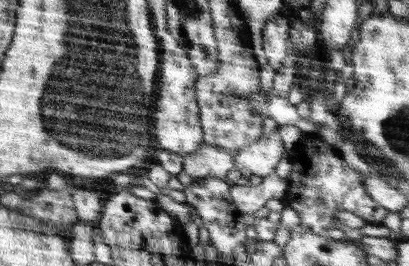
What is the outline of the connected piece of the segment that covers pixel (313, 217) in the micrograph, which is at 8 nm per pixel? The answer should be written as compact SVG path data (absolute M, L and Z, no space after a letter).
M317 135L305 136L300 144L290 151L291 172L287 176L285 196L280 199L284 206L293 208L299 215L299 226L319 236L325 236L326 230L335 228L338 210L352 212L366 222L383 222L389 210L383 208L370 195L364 178L358 171L345 164L323 138Z

